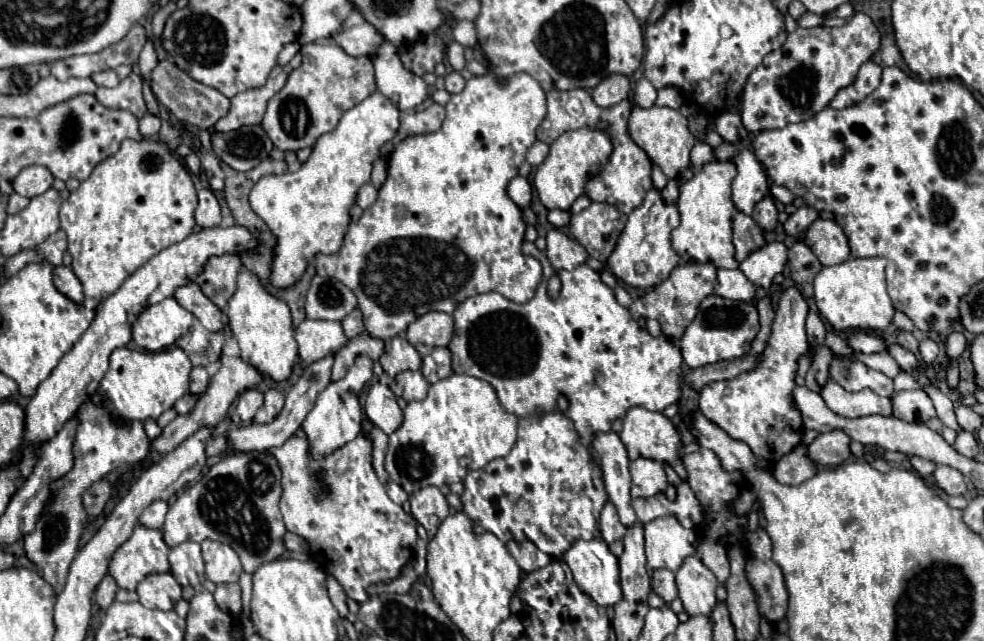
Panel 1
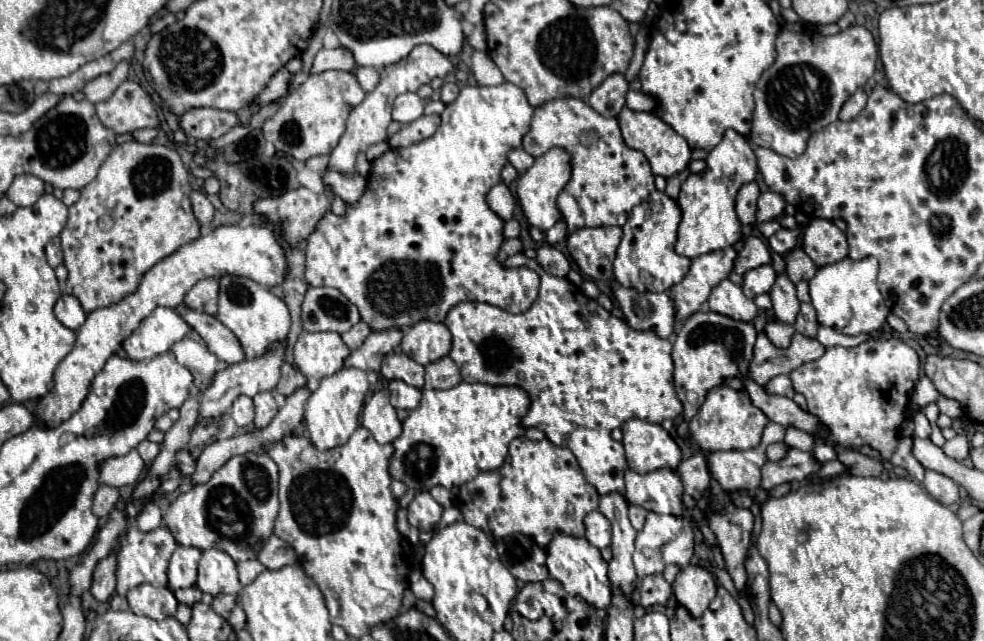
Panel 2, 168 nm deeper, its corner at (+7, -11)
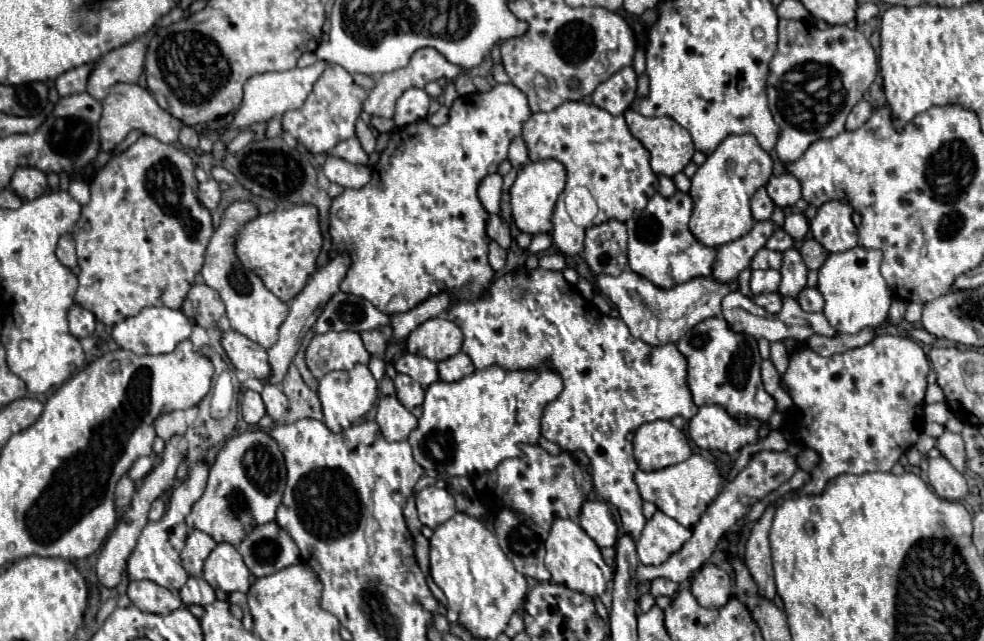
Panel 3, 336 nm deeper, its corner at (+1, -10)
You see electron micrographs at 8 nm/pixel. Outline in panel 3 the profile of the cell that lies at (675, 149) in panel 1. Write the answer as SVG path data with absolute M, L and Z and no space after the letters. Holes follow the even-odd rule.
M626 110L624 116L626 116L626 124L628 124L632 136L638 138L642 142L642 146L650 152L650 166L656 174L670 178L670 176L682 172L684 166L692 160L692 154L694 154L692 138L674 118L668 118L668 116L646 118L634 110Z

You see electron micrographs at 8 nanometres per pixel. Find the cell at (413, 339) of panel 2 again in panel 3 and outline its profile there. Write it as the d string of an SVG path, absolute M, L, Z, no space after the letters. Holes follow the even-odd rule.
M436 316L420 324L406 342L406 350L410 354L424 356L432 362L446 360L458 354L462 348L462 332L460 328L446 320L444 316Z

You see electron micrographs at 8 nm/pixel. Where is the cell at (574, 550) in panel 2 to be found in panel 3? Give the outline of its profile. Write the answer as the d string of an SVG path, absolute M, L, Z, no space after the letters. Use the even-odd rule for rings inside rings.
M568 518L554 520L550 528L550 536L546 540L546 560L544 560L548 572L552 574L552 580L558 584L566 584L570 590L588 594L588 596L600 596L606 590L606 584L612 576L612 570L602 560L600 548L582 532L582 528Z

